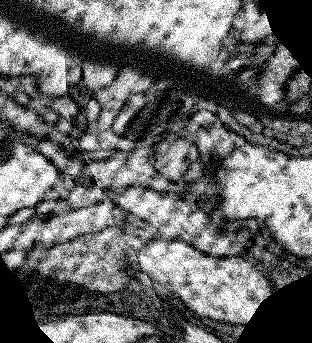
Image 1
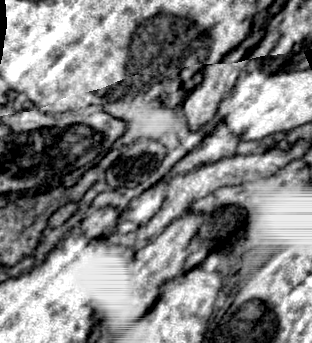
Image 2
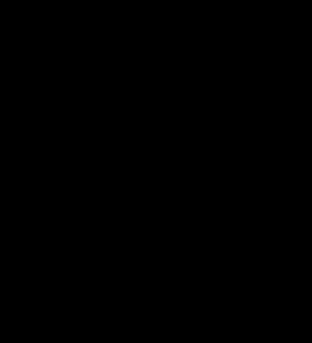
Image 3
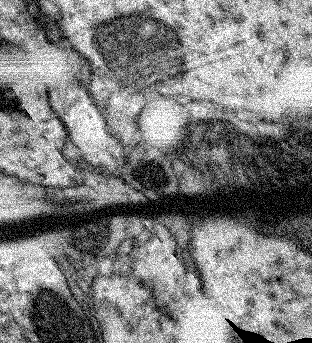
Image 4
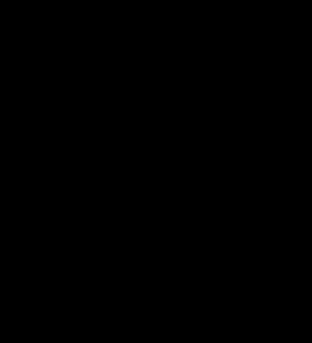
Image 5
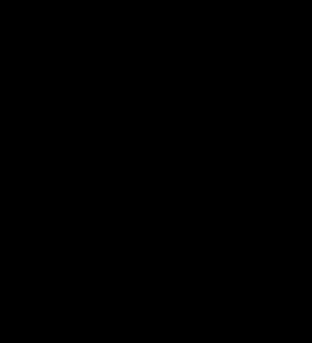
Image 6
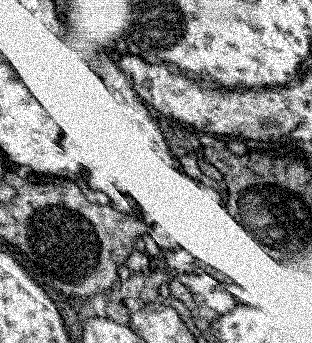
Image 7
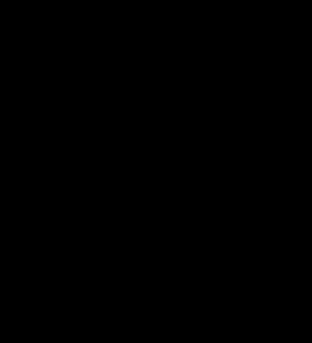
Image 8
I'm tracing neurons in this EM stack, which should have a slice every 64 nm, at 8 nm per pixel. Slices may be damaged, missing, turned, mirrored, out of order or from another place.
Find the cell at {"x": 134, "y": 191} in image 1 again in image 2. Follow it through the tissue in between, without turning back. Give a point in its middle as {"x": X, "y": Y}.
{"x": 162, "y": 259}

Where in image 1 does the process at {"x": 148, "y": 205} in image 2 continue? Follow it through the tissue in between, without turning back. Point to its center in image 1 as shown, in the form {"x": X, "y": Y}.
{"x": 176, "y": 159}

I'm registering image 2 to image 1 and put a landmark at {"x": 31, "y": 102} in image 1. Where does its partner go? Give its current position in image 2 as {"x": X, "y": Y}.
{"x": 257, "y": 36}

